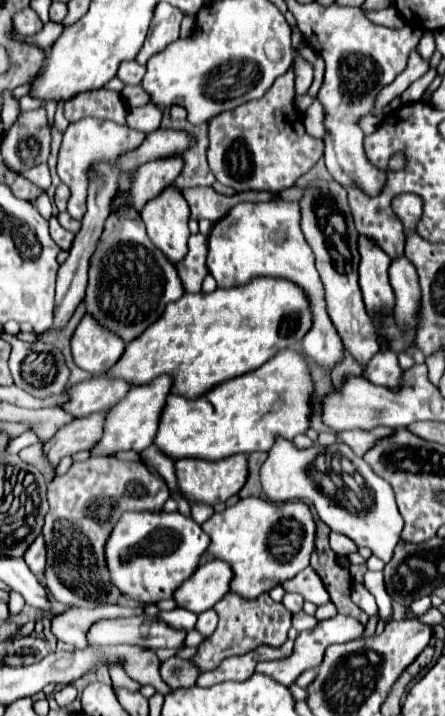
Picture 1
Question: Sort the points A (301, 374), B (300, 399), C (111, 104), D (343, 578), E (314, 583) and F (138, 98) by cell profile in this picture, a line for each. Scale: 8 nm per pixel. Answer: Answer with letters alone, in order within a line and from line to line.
A B
C
D
E
F

